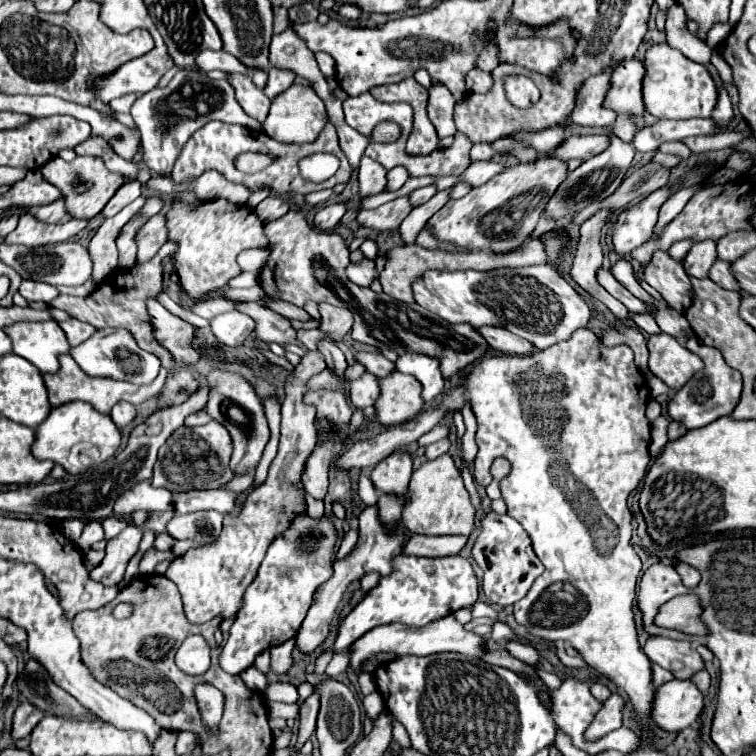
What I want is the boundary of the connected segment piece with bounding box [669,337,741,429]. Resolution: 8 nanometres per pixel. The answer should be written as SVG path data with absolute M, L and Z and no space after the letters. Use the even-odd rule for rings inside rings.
M697 337L687 339L685 347L695 353L697 357L701 357L701 361L705 363L703 371L695 373L681 389L679 393L673 395L673 399L669 401L669 417L675 421L681 421L687 429L697 429L697 427L705 427L711 421L731 415L735 405L739 403L739 393L741 393L741 375L731 369L725 359L721 357L719 349L707 347L701 341L697 341Z

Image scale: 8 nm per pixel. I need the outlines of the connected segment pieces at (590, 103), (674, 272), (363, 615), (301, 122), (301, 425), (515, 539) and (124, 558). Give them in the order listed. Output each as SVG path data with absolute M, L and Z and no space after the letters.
M605 71L597 77L591 77L583 87L581 93L577 95L575 109L571 113L571 119L575 125L581 127L595 127L595 129L605 129L615 125L617 115L609 109L603 109L603 97L609 89L609 77L611 71Z
M655 251L651 263L643 269L643 279L659 291L671 309L685 313L693 305L693 285L683 265L673 261L665 251Z
M397 555L391 561L391 575L379 579L379 583L365 593L365 597L353 607L339 629L339 637L335 641L335 651L343 651L351 647L363 633L371 631L377 625L385 623L403 623L411 627L423 627L431 621L437 621L445 615L451 615L463 607L469 607L477 601L477 577L467 559L461 555L449 557L409 557Z
M291 85L285 93L273 99L269 115L263 123L263 133L281 143L313 143L325 129L325 125L327 125L325 105L317 97L317 93L313 93L313 89L305 85Z
M319 351L305 355L291 377L287 379L287 397L281 403L281 441L279 453L269 467L269 475L263 485L259 485L253 493L249 493L243 511L239 517L225 517L223 519L223 533L221 537L209 547L195 547L189 549L185 555L177 557L165 577L169 577L183 597L185 615L191 623L207 623L213 617L221 615L223 619L237 615L237 607L241 607L241 597L247 585L257 575L257 569L273 543L289 525L293 517L307 511L305 501L305 487L301 475L305 471L307 459L313 453L317 431L315 431L315 413L311 405L303 403L303 395L307 393L307 379L325 369L323 355Z
M495 511L485 513L485 517L481 519L477 537L473 539L471 553L479 563L479 567L483 569L485 597L499 607L513 605L519 599L523 599L529 593L533 581L543 573L543 565L537 559L531 547L531 539L525 533L525 529L519 525L519 521L515 521L509 515L499 515Z
M127 525L117 537L107 541L107 555L99 567L91 571L95 581L103 585L119 585L125 577L125 567L129 559L137 553L141 543L141 529L135 525Z

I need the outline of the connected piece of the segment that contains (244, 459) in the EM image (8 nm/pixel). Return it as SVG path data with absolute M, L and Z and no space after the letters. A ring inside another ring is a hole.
M213 369L207 375L207 387L209 387L209 401L207 401L207 413L225 425L233 437L233 457L231 457L231 469L237 475L245 475L253 471L263 455L263 449L269 441L269 425L265 417L265 409L261 403L261 397L257 395L255 387L239 373L231 371L219 371Z

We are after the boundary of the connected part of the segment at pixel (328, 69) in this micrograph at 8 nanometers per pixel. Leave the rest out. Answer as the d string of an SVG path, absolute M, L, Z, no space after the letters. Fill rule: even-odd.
M317 53L315 55L317 63L319 63L319 69L325 73L325 77L335 77L335 61L331 55L327 53Z

